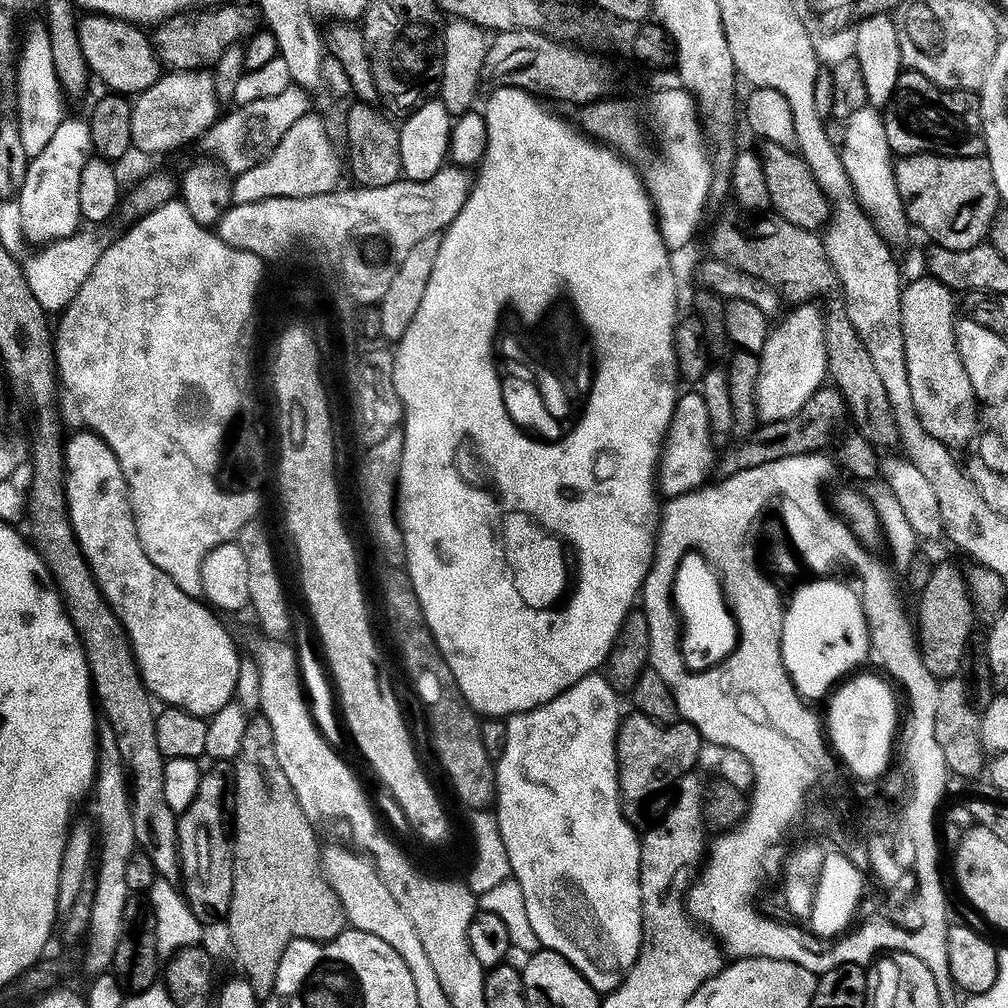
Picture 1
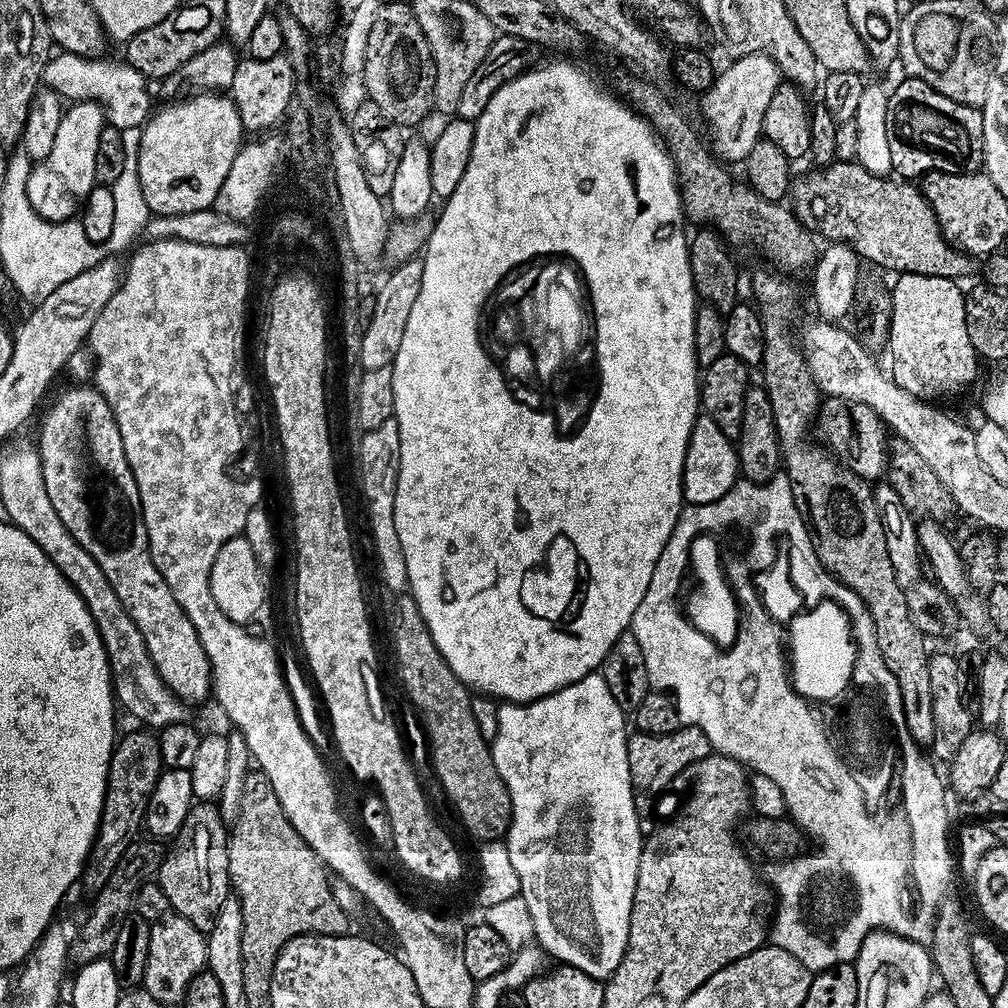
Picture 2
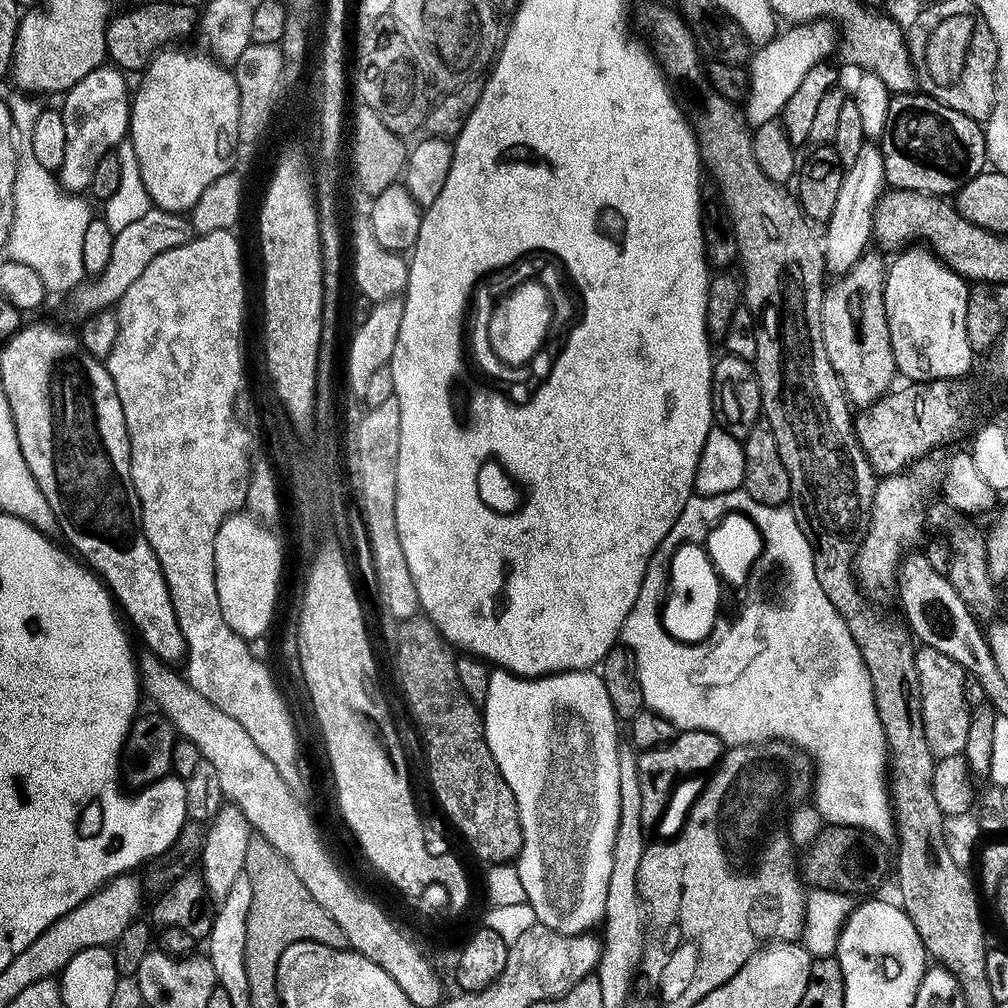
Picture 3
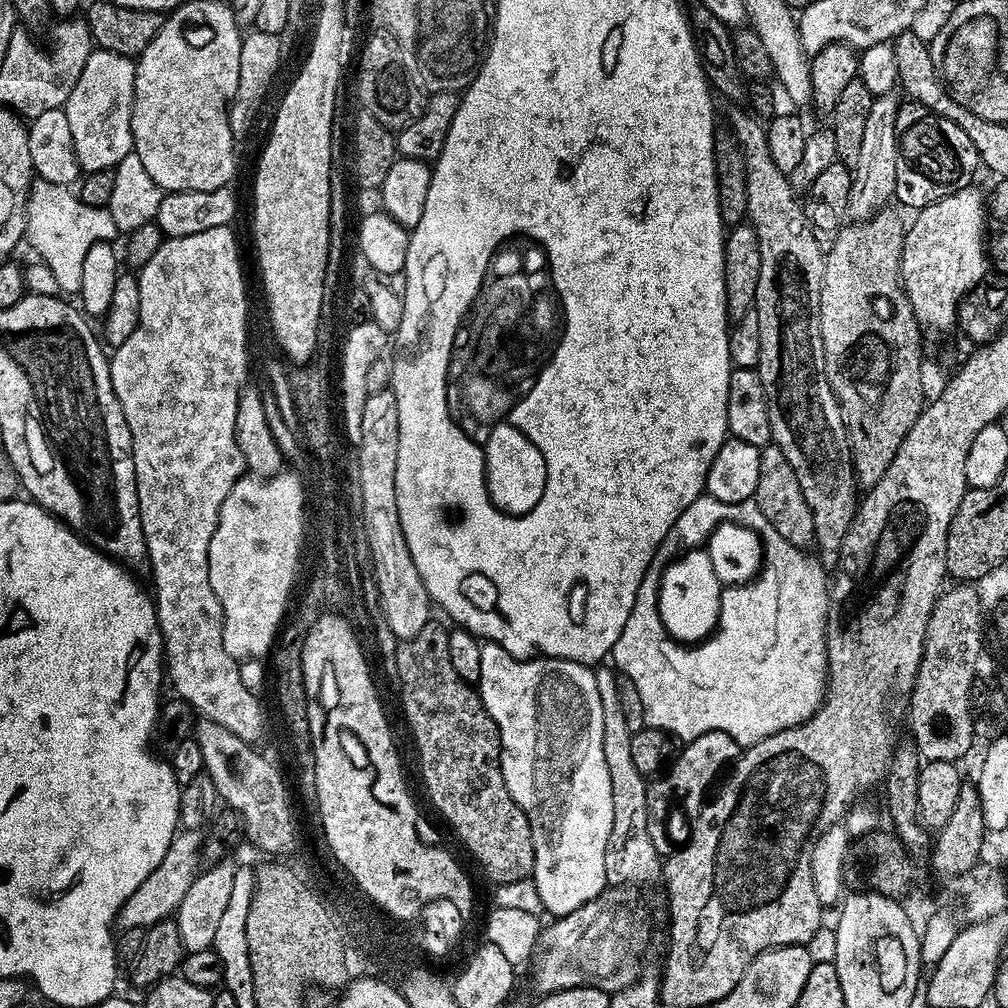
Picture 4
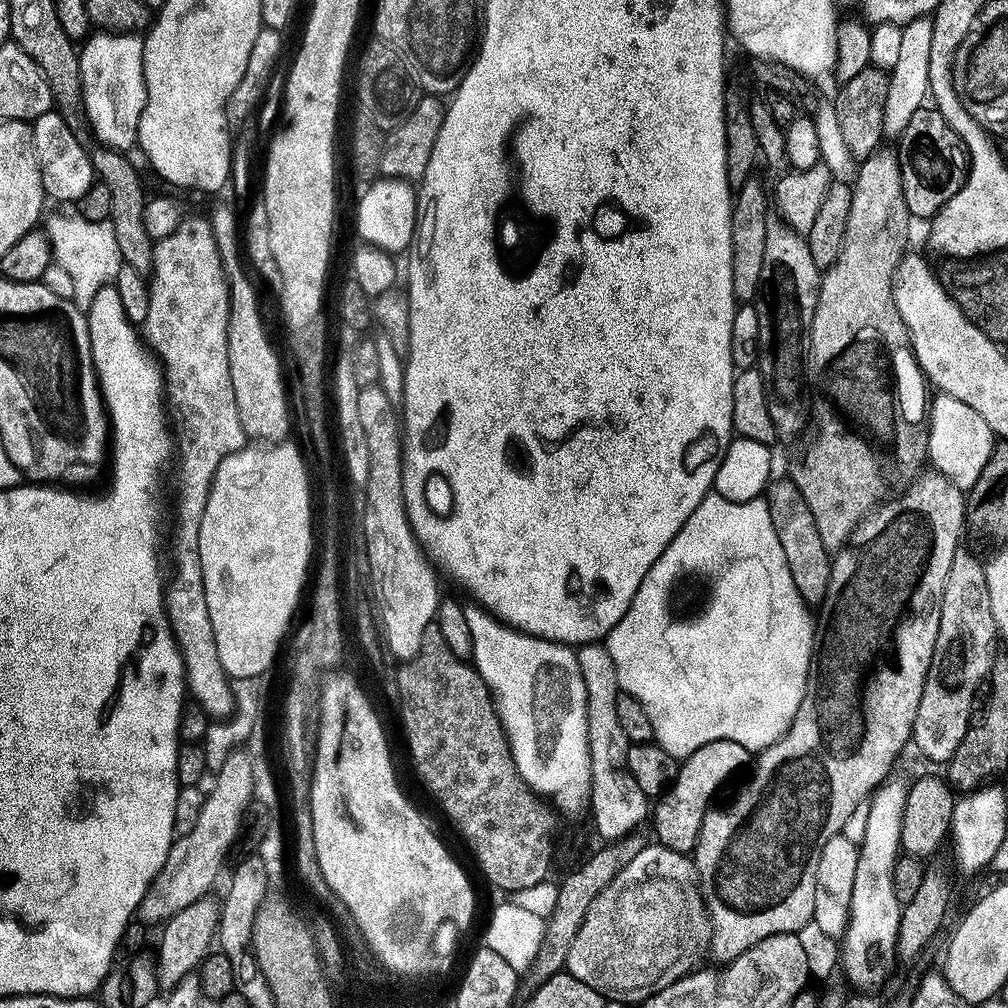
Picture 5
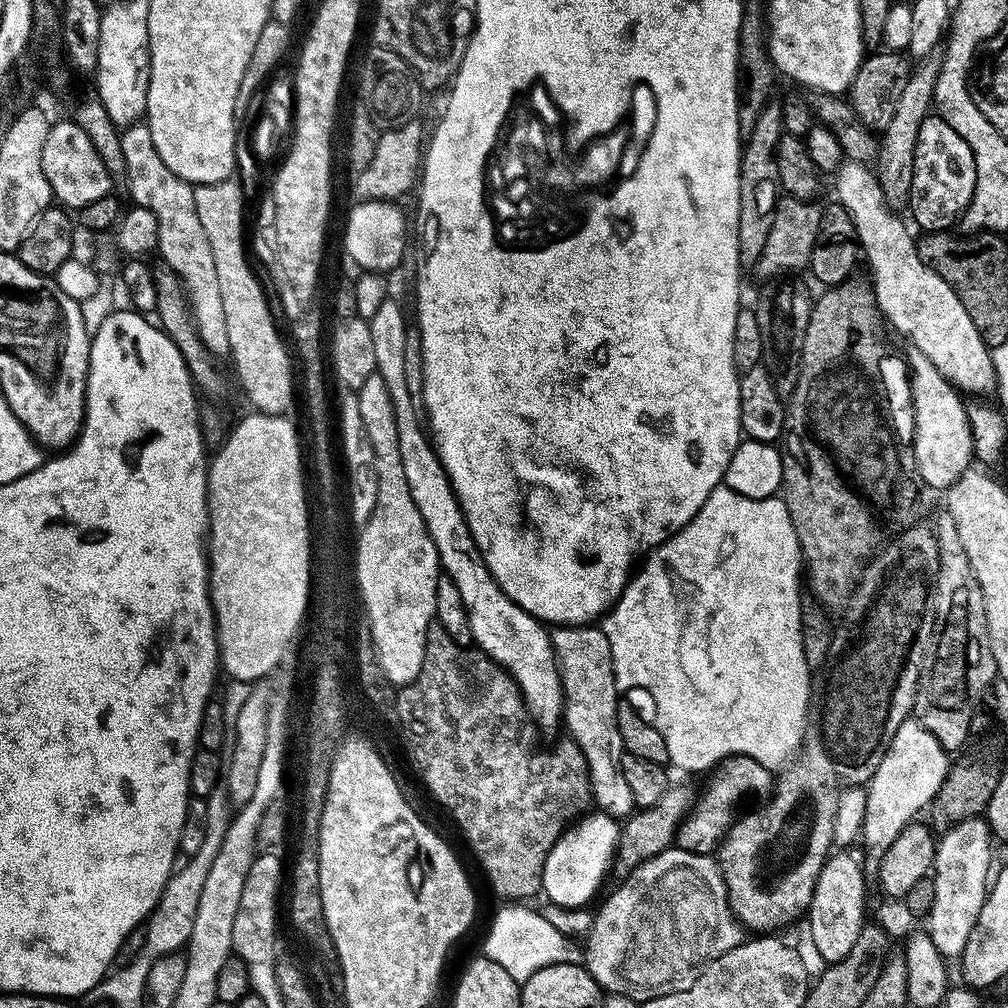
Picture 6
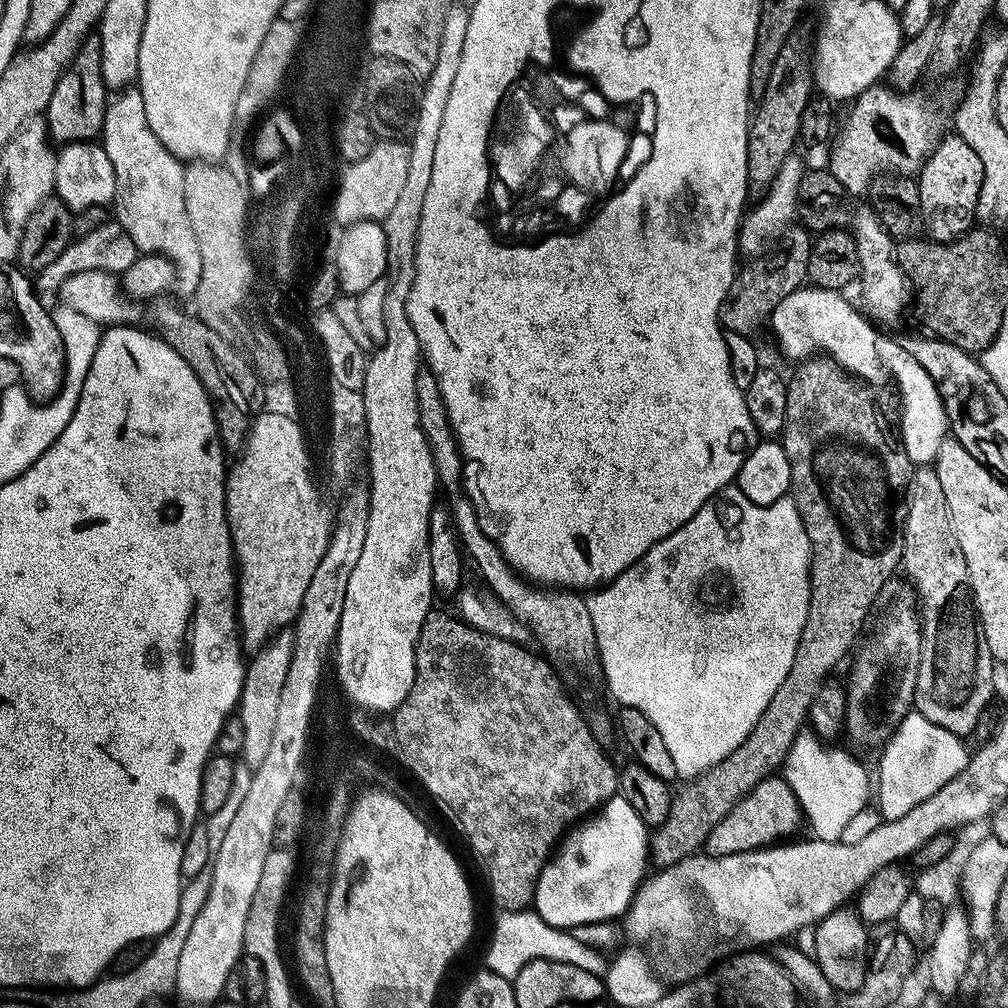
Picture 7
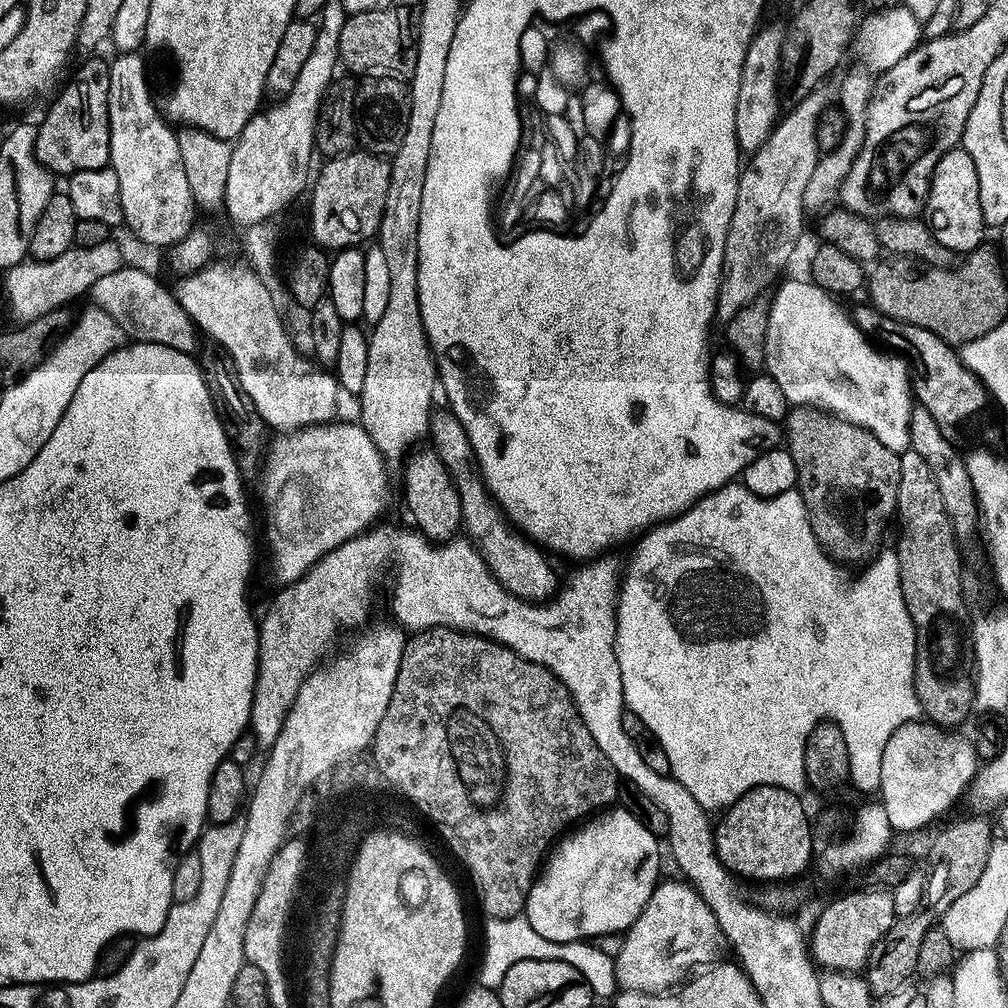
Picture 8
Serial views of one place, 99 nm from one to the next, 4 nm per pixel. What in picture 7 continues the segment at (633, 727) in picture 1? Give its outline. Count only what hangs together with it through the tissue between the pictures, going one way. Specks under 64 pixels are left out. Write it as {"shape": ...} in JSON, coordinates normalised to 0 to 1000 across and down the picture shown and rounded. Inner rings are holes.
{"shape":[[[767,768],[752,776],[752,780],[748,780],[744,788],[737,790],[726,801],[724,808],[720,808],[720,812],[716,812],[716,815],[712,815],[708,823],[704,823],[700,845],[703,849],[723,849],[733,845],[757,843],[769,838],[771,834],[778,835],[789,830],[786,828],[793,817],[796,817],[796,807],[788,784],[779,773]]]}

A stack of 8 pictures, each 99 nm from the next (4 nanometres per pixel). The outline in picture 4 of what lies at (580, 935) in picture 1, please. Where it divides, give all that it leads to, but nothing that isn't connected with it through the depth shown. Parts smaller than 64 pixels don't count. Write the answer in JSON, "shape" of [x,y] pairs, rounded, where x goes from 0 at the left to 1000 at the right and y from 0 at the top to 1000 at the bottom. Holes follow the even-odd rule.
{"shape":[[[477,638],[477,673],[474,686],[486,712],[490,712],[492,722],[496,726],[496,763],[502,776],[502,784],[506,784],[506,792],[522,808],[526,815],[526,827],[530,831],[530,859],[526,872],[532,876],[534,889],[538,891],[540,905],[548,911],[555,911],[573,903],[581,895],[593,891],[600,884],[601,871],[601,835],[605,831],[605,819],[609,817],[609,790],[605,784],[605,764],[601,761],[601,747],[597,745],[597,724],[599,709],[597,708],[597,692],[593,692],[593,677],[591,668],[584,660],[575,659],[571,655],[555,655],[549,651],[533,651],[526,655],[516,655],[508,651],[498,641]]]}

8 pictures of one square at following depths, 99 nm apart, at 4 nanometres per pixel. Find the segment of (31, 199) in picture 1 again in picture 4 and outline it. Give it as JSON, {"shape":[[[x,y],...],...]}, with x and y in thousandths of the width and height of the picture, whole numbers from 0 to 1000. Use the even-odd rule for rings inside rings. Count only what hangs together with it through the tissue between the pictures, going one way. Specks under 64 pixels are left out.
{"shape":[[[94,49],[88,56],[71,93],[63,106],[69,124],[69,133],[74,146],[80,151],[97,151],[101,153],[102,168],[114,166],[132,148],[131,113],[134,63],[125,56],[113,54],[103,49]]]}

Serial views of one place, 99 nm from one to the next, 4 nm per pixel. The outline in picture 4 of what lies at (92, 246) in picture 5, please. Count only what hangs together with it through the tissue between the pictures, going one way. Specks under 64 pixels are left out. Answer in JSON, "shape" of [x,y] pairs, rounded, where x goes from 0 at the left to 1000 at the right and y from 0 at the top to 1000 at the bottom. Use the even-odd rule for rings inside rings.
{"shape":[[[35,178],[25,205],[25,237],[52,268],[63,291],[76,291],[80,284],[85,250],[95,241],[110,239],[117,229],[106,206],[85,204],[68,186]]]}

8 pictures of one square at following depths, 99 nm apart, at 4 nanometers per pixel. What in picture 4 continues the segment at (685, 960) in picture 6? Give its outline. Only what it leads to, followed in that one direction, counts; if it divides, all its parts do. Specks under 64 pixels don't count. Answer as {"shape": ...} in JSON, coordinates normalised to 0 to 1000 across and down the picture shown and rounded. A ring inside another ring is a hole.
{"shape":[[[600,883],[593,891],[573,899],[573,903],[549,912],[545,921],[544,918],[537,920],[534,939],[526,956],[528,976],[533,985],[591,979],[608,986],[632,972],[647,921],[643,918],[642,907],[629,894],[623,893],[619,885],[622,884]]]}

